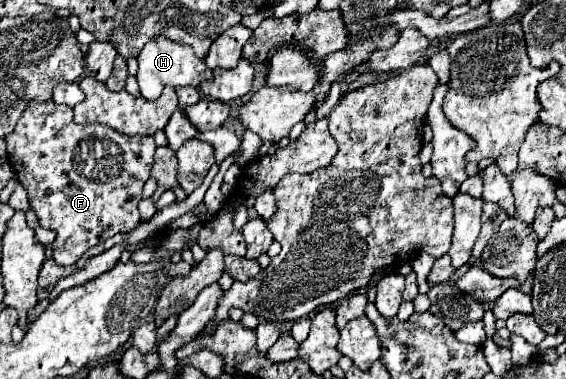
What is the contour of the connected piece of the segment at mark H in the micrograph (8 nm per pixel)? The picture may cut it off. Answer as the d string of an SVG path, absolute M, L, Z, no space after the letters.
M162 35L150 39L138 55L138 85L140 85L142 97L148 101L158 99L166 85L170 85L170 87L198 87L202 81L206 81L210 77L212 77L212 71L206 67L204 59L196 57L196 53L190 45L170 41Z

